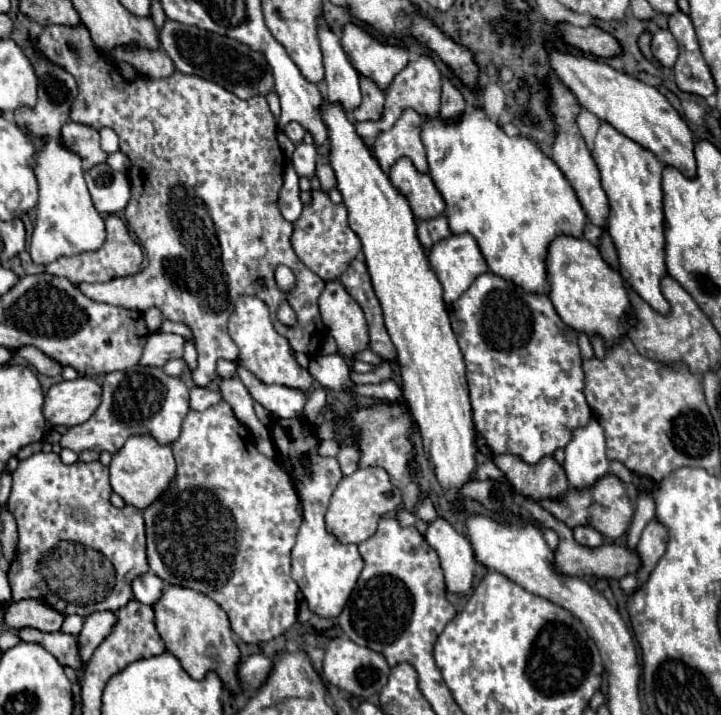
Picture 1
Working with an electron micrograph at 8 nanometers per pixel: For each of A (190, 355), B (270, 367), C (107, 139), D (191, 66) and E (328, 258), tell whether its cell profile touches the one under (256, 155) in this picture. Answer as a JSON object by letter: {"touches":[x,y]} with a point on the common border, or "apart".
{"A":{"touches":[197,355]},"B":{"touches":[269,317]},"C":{"touches":[114,132]},"D":{"touches":[220,85]},"E":{"touches":[300,258]}}

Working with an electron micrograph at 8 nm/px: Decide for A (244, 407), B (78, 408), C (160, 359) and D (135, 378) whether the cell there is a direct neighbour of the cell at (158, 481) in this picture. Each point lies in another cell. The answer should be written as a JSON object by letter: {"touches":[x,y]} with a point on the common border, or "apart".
{"A":"apart","B":"apart","C":"apart","D":{"touches":[142,435]}}

